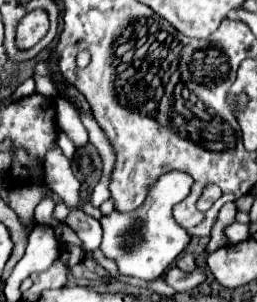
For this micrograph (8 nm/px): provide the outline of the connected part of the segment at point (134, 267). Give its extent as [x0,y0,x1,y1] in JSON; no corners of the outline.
[99,173,193,281]

